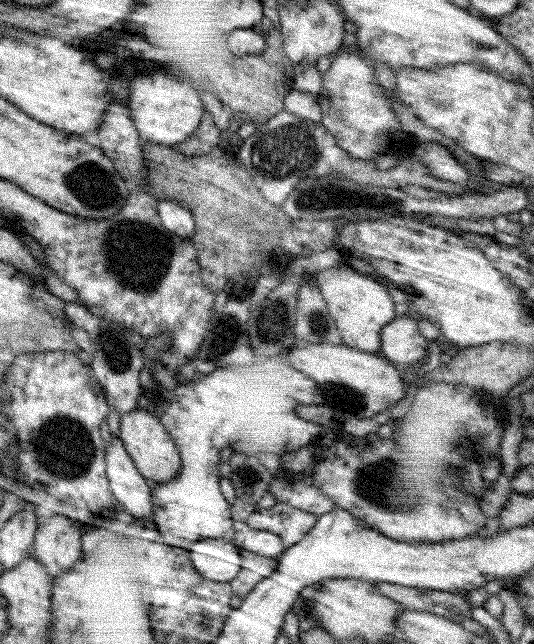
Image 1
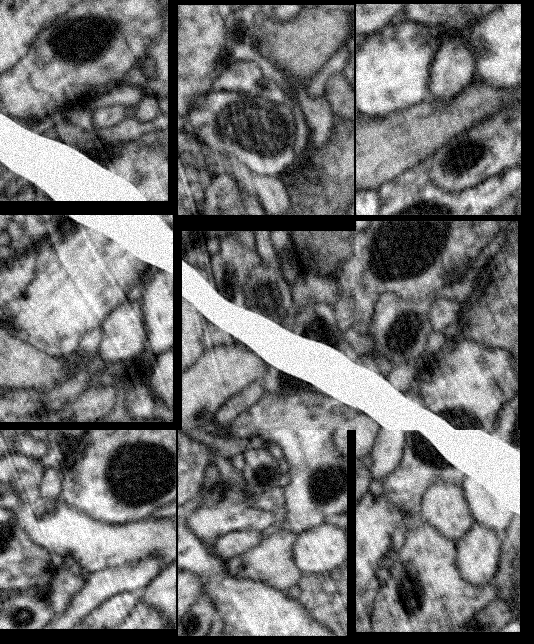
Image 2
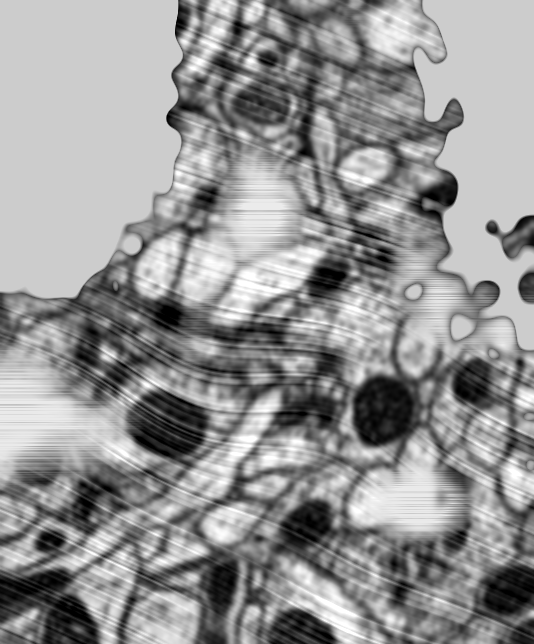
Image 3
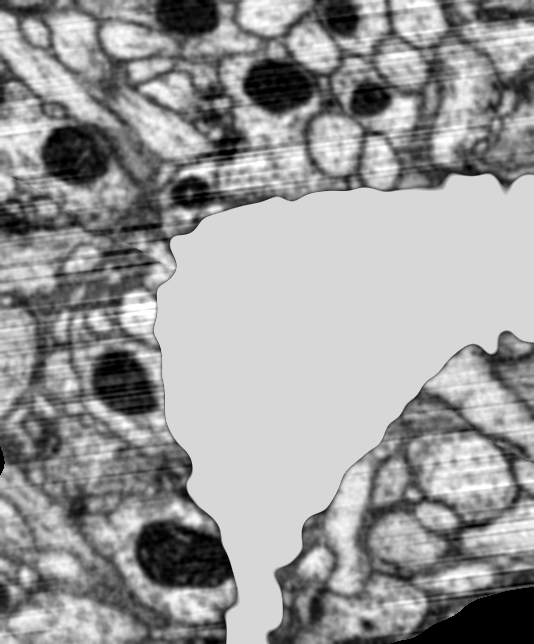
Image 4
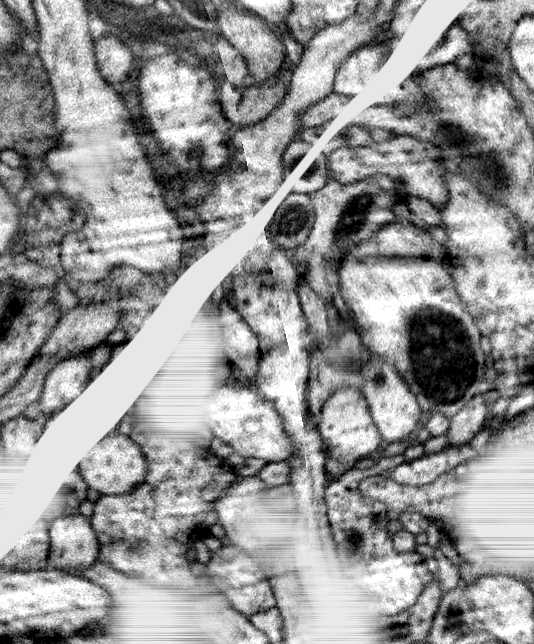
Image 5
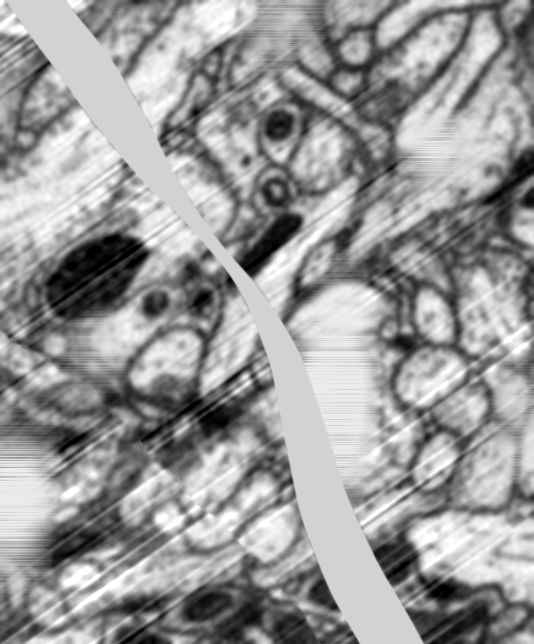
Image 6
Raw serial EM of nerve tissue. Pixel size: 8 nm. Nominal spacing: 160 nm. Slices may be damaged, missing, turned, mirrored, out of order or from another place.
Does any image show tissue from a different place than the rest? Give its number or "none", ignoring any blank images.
none

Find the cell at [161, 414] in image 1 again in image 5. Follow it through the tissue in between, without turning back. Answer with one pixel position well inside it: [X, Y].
[148, 528]

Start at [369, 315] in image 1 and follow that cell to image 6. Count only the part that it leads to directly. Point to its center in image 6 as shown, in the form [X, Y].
[168, 367]

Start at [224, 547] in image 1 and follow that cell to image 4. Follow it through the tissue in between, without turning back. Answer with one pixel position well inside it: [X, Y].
[268, 12]

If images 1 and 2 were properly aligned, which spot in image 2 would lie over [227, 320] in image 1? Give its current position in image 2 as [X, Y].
[319, 309]

